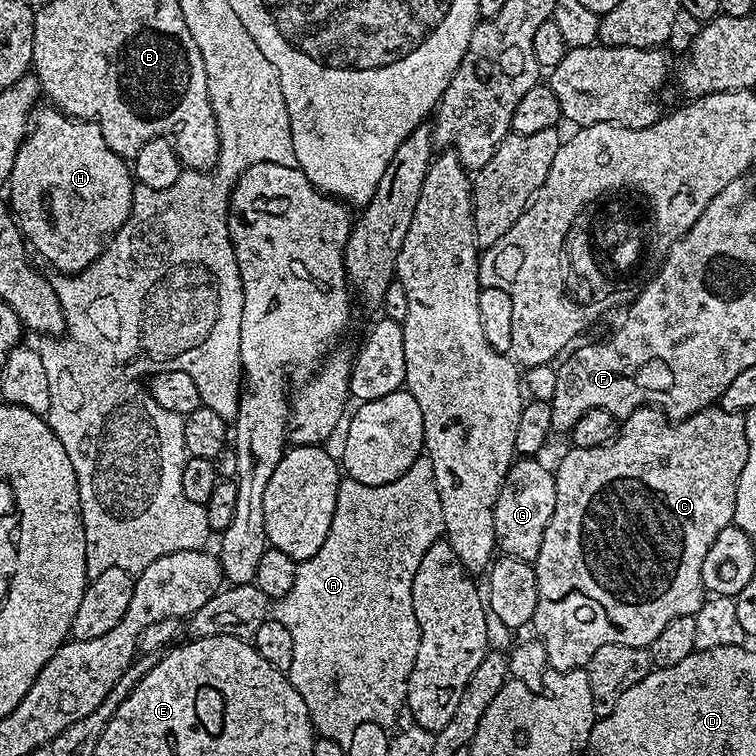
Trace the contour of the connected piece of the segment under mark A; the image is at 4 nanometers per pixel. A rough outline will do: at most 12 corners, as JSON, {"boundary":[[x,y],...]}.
{"boundary":[[432,459],[341,479],[271,619],[312,727],[403,713],[414,574],[444,536]]}

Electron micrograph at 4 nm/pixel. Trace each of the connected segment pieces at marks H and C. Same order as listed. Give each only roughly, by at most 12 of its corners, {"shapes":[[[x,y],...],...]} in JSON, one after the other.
{"shapes":[[[41,107],[6,191],[31,251],[75,274],[132,209],[95,122]],[[744,416],[569,447],[534,562],[549,669],[706,599]]]}

